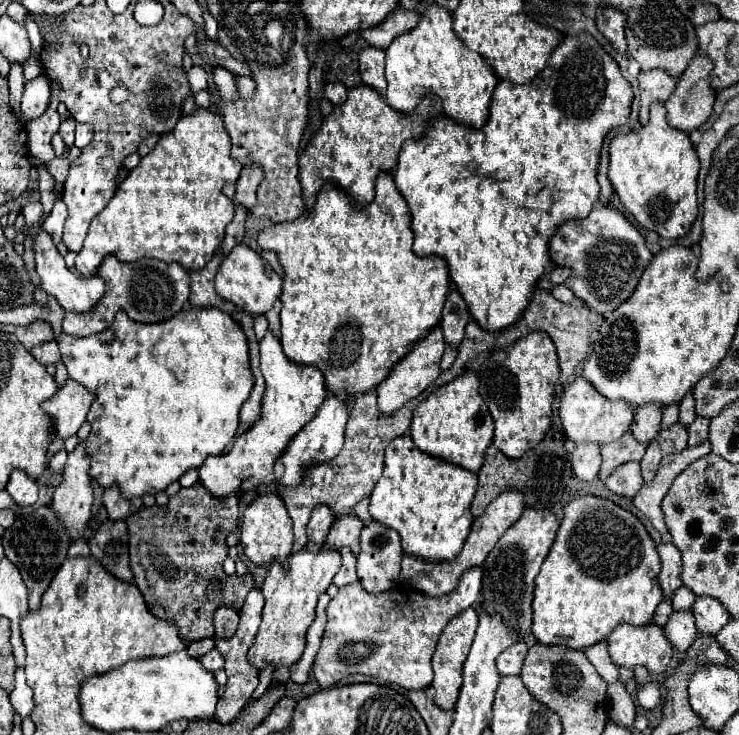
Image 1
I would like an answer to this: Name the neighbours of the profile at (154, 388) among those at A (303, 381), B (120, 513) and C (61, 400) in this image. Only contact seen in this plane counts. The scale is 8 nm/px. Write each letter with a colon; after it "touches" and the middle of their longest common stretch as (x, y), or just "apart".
A: touches (217, 455)
B: touches (120, 492)
C: touches (87, 392)

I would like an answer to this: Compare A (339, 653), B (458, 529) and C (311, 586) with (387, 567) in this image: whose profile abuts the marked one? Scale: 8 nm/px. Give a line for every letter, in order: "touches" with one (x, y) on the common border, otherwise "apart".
A: touches (373, 593)
B: touches (396, 531)
C: apart

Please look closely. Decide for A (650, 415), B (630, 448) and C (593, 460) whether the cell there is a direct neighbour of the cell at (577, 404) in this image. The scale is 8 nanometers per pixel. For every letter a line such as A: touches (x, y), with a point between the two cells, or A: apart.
A: touches (632, 420)
B: touches (615, 440)
C: touches (587, 443)

